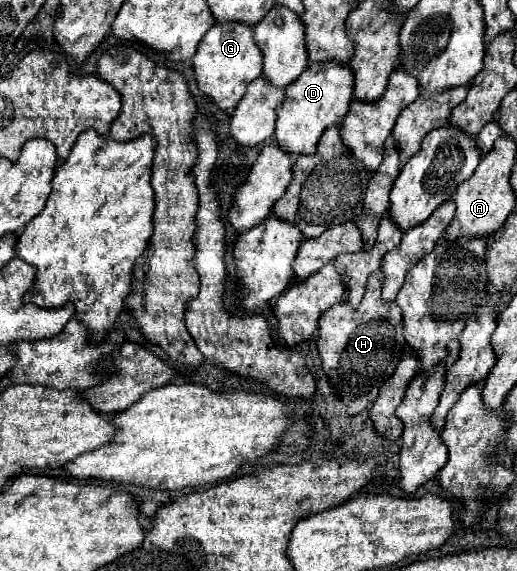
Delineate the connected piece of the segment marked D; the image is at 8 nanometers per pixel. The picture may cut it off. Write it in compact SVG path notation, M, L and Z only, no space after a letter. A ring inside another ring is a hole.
M309 64L309 68L285 88L285 100L277 110L275 142L289 154L313 154L321 134L329 126L341 126L353 100L353 72L341 64Z

